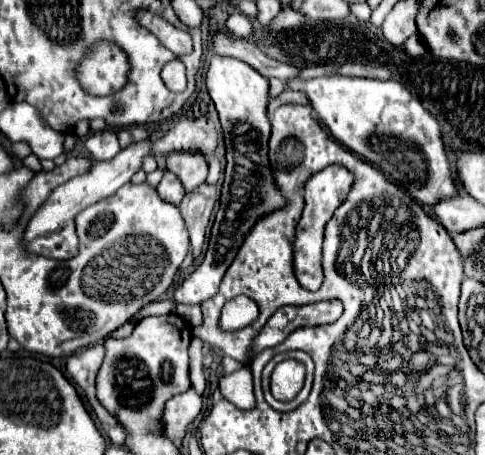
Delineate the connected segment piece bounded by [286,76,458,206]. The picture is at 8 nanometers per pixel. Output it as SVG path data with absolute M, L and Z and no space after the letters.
M322 76L312 80L294 78L286 84L308 96L320 120L342 146L372 162L388 178L400 182L400 186L422 206L434 206L458 194L442 140L442 128L402 82Z

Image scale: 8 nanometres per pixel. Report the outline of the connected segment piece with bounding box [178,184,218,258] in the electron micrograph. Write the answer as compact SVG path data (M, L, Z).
M200 184L200 188L188 192L188 196L178 206L190 232L190 248L194 258L198 258L202 252L206 226L208 226L216 198L218 198L218 186Z

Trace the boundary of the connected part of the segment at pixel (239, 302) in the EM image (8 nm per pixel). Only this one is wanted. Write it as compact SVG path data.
M238 296L230 302L226 302L222 316L220 316L220 326L222 330L238 330L244 328L248 324L252 324L252 320L256 318L254 312L258 314L258 308L254 310L254 300L250 300L248 296Z

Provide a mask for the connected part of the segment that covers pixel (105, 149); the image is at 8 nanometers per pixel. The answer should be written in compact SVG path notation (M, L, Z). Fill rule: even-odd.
M106 128L102 132L90 134L86 138L86 150L94 156L94 160L112 160L120 152L116 132Z

